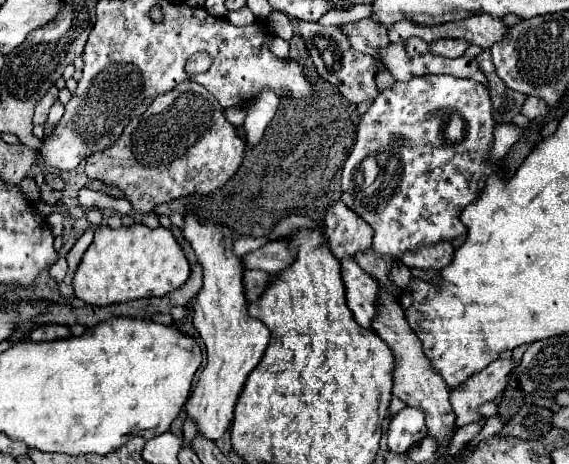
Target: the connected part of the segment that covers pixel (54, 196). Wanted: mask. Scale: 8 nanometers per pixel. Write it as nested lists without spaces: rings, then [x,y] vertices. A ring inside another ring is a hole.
[[[47,183],[41,187],[41,199],[45,201],[45,203],[49,203],[49,205],[59,205],[61,203],[61,199],[63,199],[63,191],[55,191],[55,189],[51,189]]]

